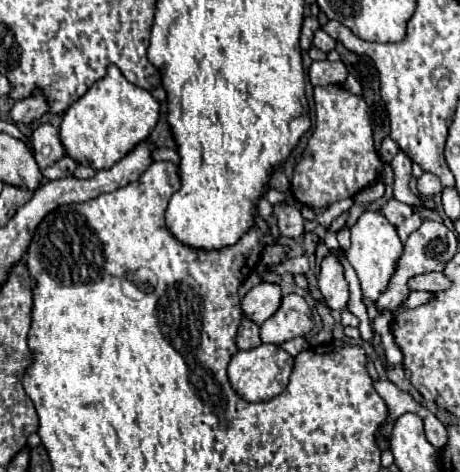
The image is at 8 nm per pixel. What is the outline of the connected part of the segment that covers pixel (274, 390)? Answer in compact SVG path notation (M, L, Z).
M261 344L251 350L239 350L227 366L231 386L247 402L263 402L279 396L289 384L291 370L293 370L293 356L289 356L277 344Z

